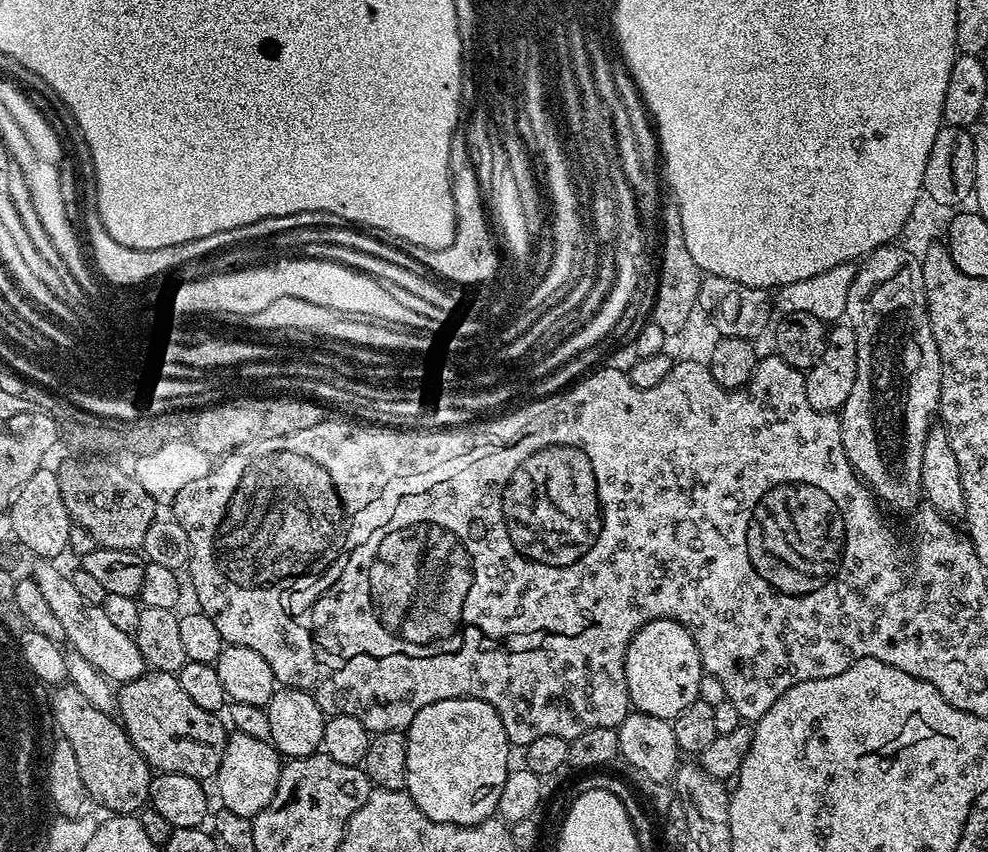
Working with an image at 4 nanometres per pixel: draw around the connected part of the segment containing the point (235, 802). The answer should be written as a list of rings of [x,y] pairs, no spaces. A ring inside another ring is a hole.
[[[232,730],[228,732],[228,741],[222,750],[222,762],[214,777],[216,792],[227,811],[255,818],[274,798],[278,790],[278,778],[282,767],[282,757],[267,740],[250,738],[250,734]]]

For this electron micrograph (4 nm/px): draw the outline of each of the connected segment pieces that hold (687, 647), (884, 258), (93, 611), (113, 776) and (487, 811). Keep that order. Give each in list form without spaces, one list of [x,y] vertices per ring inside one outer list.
[[[651,620],[634,634],[624,663],[631,707],[654,718],[673,721],[690,702],[698,699],[698,682],[705,670],[700,665],[696,639],[676,620]]]
[[[895,243],[886,244],[863,257],[854,282],[850,282],[844,316],[858,338],[858,374],[854,378],[850,398],[846,398],[838,415],[842,444],[856,475],[868,485],[877,501],[885,500],[896,512],[908,512],[922,500],[922,450],[926,450],[928,431],[932,429],[940,406],[941,367],[934,330],[928,317],[921,257],[896,247]]]
[[[37,559],[35,563],[36,569],[30,572],[31,579],[35,580],[50,610],[54,610],[58,622],[62,622],[64,640],[72,643],[71,651],[82,654],[82,658],[86,658],[90,666],[97,668],[109,682],[115,682],[117,685],[129,684],[134,678],[143,676],[146,665],[135,639],[129,633],[118,630],[118,626],[114,626],[114,622],[106,618],[101,605],[86,602],[86,598],[82,598],[82,594],[74,590],[71,575],[63,576],[55,568],[57,565],[53,561]]]
[[[71,682],[61,683],[53,689],[51,706],[59,735],[66,742],[70,742],[70,747],[74,750],[81,780],[85,784],[91,803],[101,804],[108,814],[139,813],[148,804],[148,791],[154,772],[142,758],[140,751],[130,742],[124,725],[115,715],[98,710],[98,706],[94,706],[83,694],[78,694],[78,690]]]
[[[469,696],[439,700],[418,710],[406,735],[404,788],[426,818],[469,828],[497,815],[498,798],[510,771],[510,745],[494,706]]]

